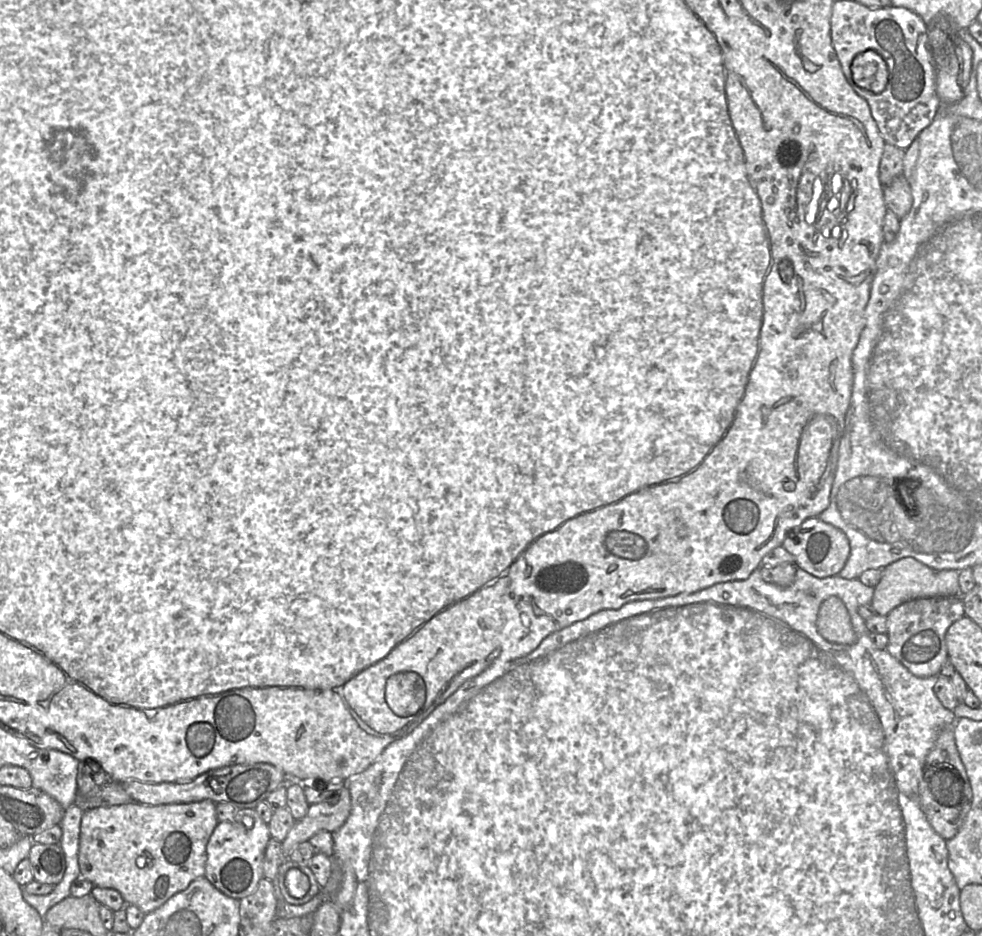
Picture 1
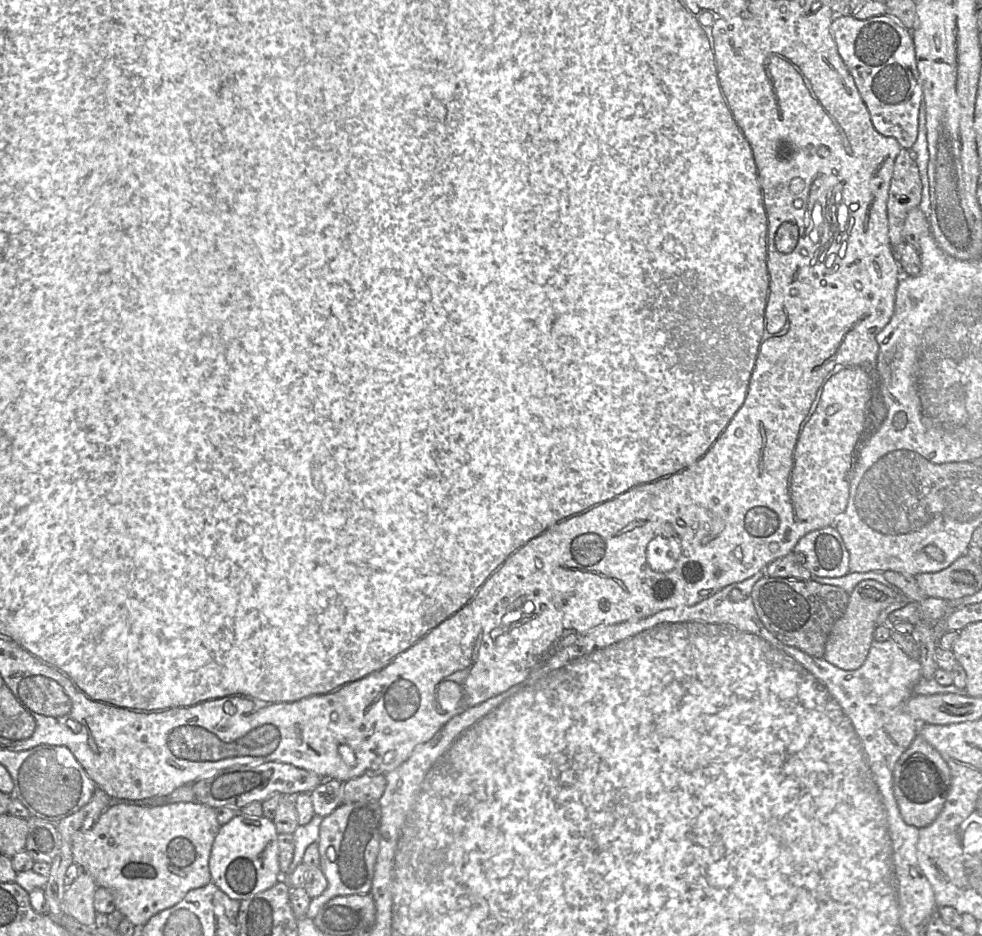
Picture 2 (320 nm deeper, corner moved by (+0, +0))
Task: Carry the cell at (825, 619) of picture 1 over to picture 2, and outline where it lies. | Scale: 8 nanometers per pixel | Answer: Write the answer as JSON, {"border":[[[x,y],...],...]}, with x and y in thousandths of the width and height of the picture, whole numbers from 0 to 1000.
{"border":[[[891,620],[875,622],[865,635],[865,642],[859,656],[850,665],[843,679],[838,703],[858,716],[872,716],[883,703],[892,665],[896,655],[905,646],[914,642],[914,635],[907,628]]]}

